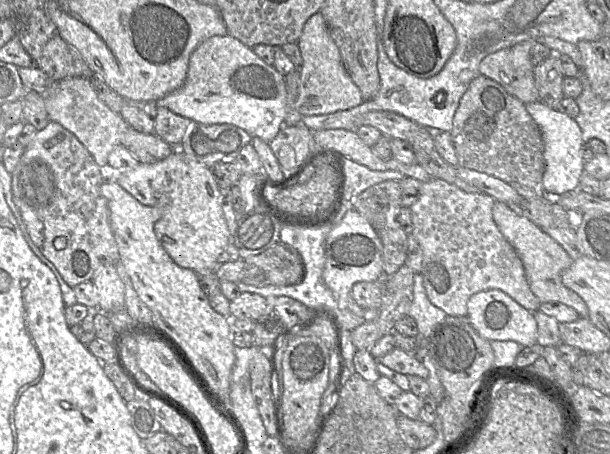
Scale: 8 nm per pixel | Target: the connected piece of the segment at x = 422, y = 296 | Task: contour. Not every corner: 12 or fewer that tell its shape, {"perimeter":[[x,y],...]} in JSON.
{"perimeter":[[420,272],[414,273],[407,315],[420,337],[428,337],[447,317],[428,299]]}

